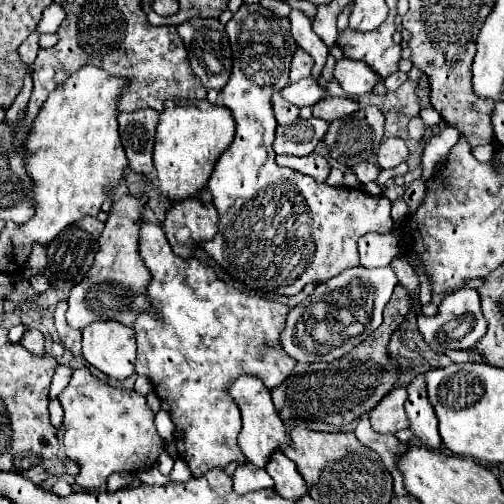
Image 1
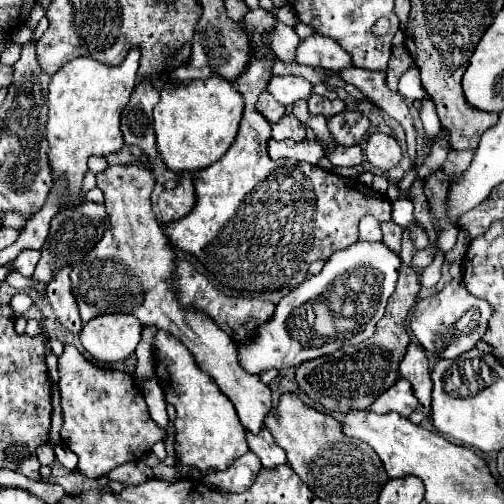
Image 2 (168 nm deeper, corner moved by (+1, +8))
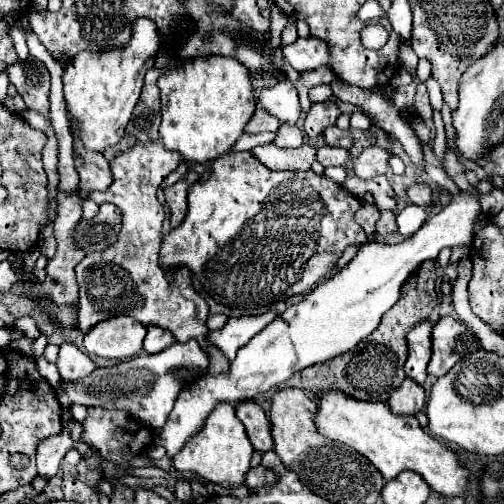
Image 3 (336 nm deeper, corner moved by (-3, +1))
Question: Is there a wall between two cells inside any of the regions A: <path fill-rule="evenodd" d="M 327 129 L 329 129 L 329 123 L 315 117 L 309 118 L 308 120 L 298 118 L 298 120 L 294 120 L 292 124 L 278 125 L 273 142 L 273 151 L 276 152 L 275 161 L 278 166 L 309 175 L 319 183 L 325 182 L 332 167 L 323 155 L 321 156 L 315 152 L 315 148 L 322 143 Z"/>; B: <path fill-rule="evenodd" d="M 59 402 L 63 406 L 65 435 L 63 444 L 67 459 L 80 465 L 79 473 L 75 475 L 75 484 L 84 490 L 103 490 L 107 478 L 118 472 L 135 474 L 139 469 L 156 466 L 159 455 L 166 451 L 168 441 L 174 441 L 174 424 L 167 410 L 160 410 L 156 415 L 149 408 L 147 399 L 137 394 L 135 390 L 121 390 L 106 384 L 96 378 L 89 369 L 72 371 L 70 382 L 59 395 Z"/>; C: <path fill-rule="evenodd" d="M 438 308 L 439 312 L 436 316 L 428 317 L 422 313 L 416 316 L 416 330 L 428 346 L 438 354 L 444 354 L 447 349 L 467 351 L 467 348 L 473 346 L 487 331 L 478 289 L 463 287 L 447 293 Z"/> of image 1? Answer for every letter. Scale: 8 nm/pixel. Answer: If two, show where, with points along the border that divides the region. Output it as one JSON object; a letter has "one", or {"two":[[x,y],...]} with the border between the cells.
{"A":{"two":[[314,151],[303,156],[276,155]]},"B":{"two":[[156,415],[154,417],[156,432],[166,442]]},"C":"one"}

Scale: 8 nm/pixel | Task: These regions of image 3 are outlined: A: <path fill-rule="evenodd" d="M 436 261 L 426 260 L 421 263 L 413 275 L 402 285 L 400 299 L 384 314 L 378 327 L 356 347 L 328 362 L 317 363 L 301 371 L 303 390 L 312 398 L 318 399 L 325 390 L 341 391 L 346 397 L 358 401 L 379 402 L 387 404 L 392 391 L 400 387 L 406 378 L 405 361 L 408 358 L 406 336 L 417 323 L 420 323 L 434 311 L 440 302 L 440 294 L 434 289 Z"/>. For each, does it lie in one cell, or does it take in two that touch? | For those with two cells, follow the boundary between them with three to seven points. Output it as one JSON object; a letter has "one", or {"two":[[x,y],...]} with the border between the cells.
{"A":"one"}

